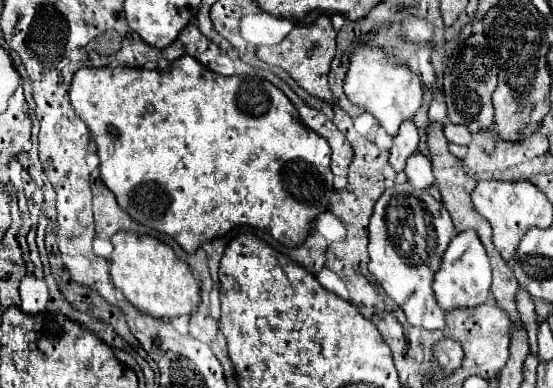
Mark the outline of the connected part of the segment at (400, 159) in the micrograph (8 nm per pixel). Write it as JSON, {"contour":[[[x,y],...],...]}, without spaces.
{"contour":[[[405,120],[399,128],[399,134],[393,138],[389,164],[397,172],[401,172],[405,168],[405,160],[417,150],[417,144],[419,144],[419,132],[417,132],[413,120]]]}

